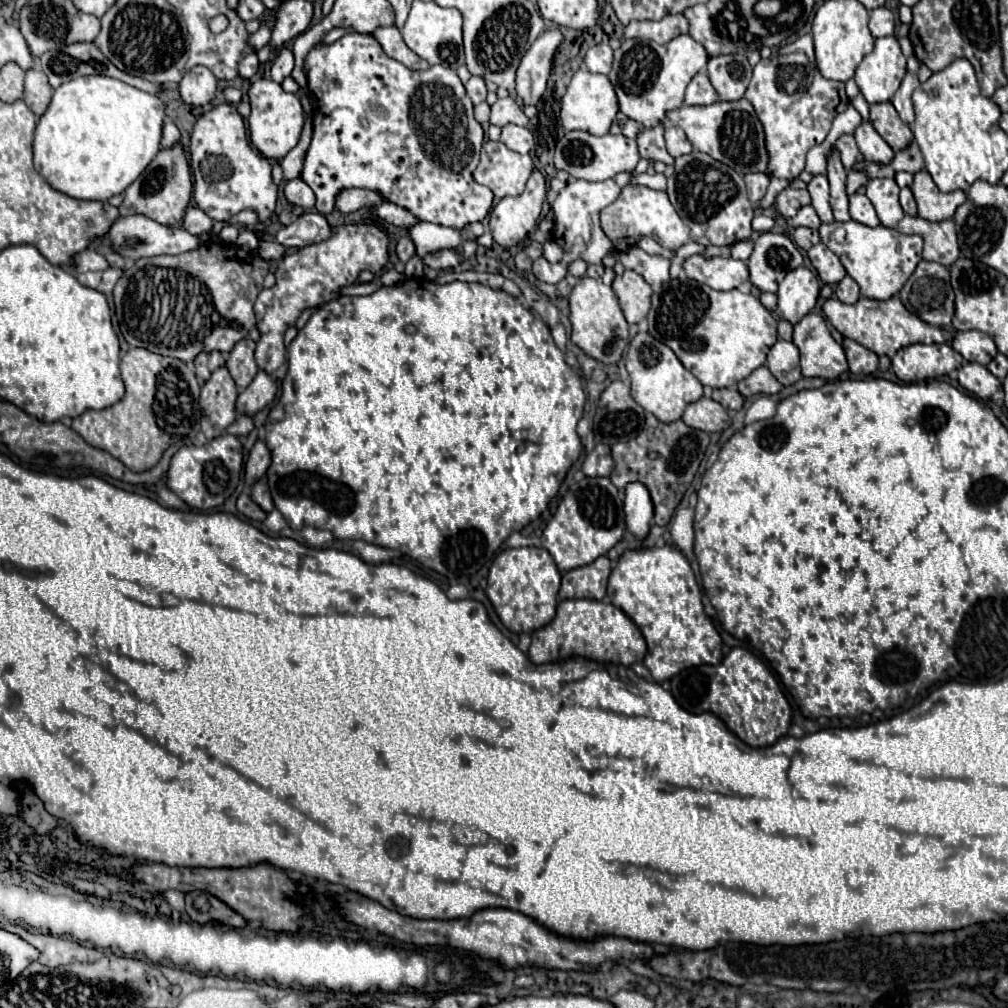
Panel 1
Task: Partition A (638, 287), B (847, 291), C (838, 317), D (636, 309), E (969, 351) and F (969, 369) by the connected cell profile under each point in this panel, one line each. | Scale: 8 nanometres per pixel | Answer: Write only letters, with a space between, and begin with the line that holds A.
A D
B
C
E
F

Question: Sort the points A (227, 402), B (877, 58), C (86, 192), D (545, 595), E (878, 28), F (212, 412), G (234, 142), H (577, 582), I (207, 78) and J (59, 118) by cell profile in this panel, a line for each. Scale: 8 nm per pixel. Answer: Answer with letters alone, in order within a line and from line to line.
A F
B
C J
D
E
G
H
I

